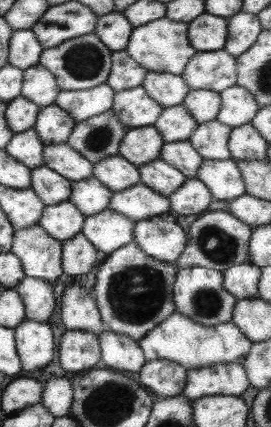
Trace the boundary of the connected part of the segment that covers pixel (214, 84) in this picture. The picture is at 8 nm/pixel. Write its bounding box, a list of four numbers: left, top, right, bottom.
[179,49,236,93]

